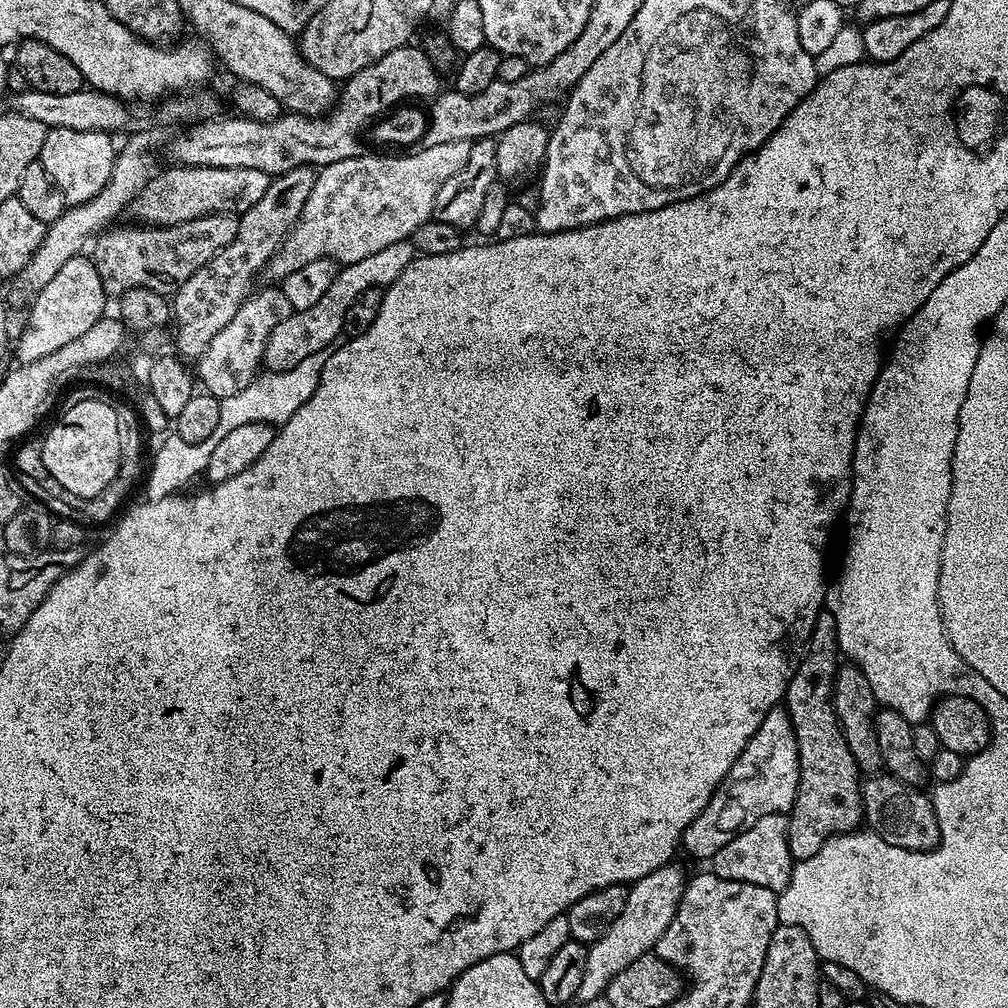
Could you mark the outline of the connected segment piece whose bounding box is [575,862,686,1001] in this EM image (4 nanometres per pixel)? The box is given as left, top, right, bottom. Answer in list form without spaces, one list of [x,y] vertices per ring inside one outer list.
[[[669,862],[663,868],[635,881],[628,888],[628,897],[620,913],[597,940],[587,945],[582,980],[575,994],[577,1001],[601,999],[607,993],[614,974],[626,970],[630,962],[649,955],[655,949],[658,938],[672,921],[680,896],[684,893],[686,875],[682,869],[675,868],[674,864]]]

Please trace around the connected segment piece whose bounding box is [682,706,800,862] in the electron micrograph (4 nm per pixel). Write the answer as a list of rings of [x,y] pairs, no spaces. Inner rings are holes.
[[[787,707],[771,708],[758,726],[756,733],[746,742],[740,757],[728,772],[728,777],[716,787],[708,804],[690,822],[682,837],[683,851],[704,862],[739,832],[746,831],[758,818],[771,812],[783,813],[791,809],[800,781],[800,759],[796,749],[796,735],[788,718]]]

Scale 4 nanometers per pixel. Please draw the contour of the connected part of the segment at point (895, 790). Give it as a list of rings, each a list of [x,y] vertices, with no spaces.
[[[869,775],[860,786],[862,816],[866,824],[868,820],[867,827],[890,846],[898,846],[911,852],[927,852],[929,848],[936,847],[940,843],[936,815],[932,810],[931,799],[925,793],[923,796],[920,790],[919,787],[904,784],[897,776]]]

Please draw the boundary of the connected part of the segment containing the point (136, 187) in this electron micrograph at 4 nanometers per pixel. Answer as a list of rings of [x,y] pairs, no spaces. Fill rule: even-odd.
[[[135,132],[131,133],[133,136],[125,142],[124,148],[122,144],[117,151],[116,161],[112,167],[112,177],[108,179],[106,186],[102,186],[102,190],[98,190],[98,194],[94,194],[94,198],[84,200],[81,204],[65,207],[64,213],[47,225],[42,242],[36,253],[30,258],[30,262],[26,262],[24,269],[15,273],[7,281],[8,289],[2,293],[2,299],[8,310],[27,309],[36,299],[36,295],[44,289],[46,282],[50,282],[50,278],[54,278],[54,274],[58,274],[58,270],[62,270],[62,266],[66,266],[66,262],[70,262],[70,258],[81,255],[89,241],[101,235],[115,221],[112,219],[123,208],[125,211],[131,205],[134,197],[142,190],[142,186],[146,186],[146,182],[157,171],[158,165],[156,165],[155,158],[152,157],[152,144],[159,142],[159,134]]]

